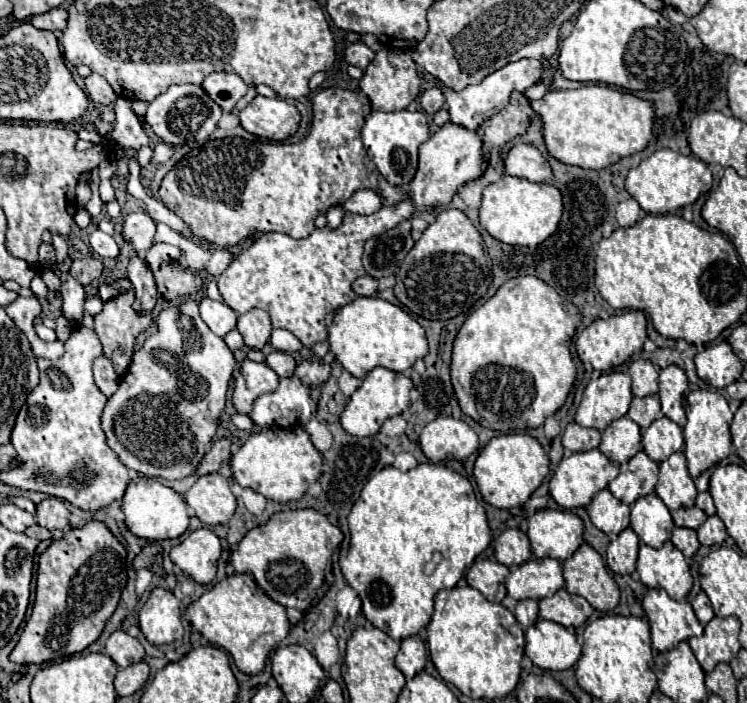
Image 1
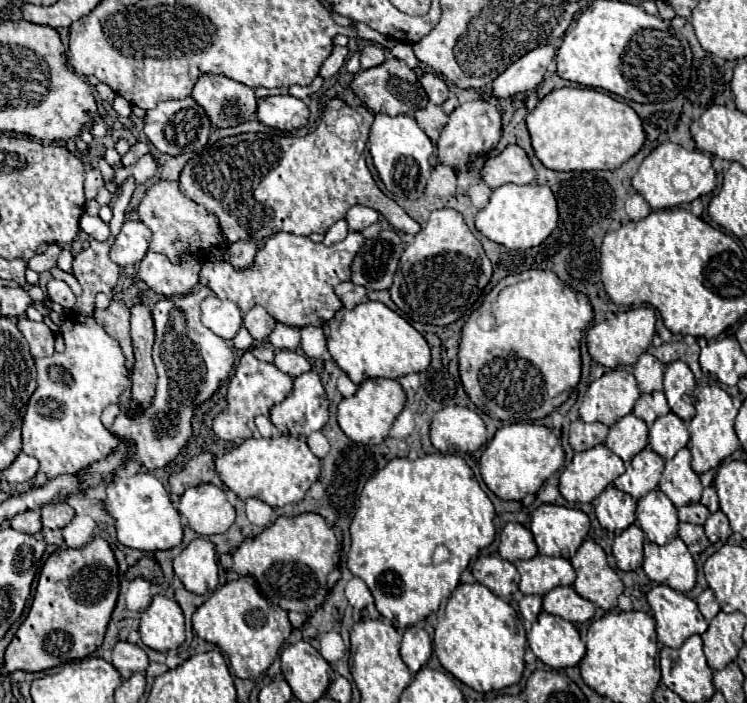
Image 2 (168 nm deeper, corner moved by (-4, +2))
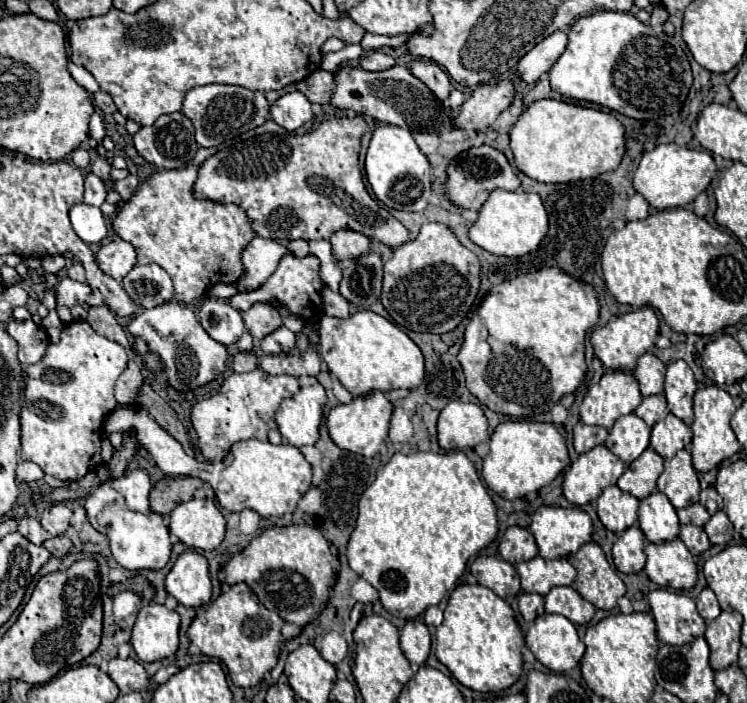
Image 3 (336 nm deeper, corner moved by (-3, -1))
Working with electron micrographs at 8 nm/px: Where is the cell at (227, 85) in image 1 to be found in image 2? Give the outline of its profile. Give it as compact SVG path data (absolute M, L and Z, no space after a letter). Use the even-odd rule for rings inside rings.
M216 74L200 76L192 98L208 114L212 130L244 124L254 118L258 108L252 88Z

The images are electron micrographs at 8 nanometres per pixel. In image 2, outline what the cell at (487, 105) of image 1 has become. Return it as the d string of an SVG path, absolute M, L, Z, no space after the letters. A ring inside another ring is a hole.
M554 44L534 48L532 52L528 52L520 60L516 60L510 68L506 68L506 72L502 72L492 82L492 90L488 92L488 96L508 98L508 96L536 88L542 82L546 68L552 62L554 54L556 54Z

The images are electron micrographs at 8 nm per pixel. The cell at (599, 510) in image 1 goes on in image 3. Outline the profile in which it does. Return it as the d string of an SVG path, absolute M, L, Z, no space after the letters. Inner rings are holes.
M617 485L607 487L597 499L597 515L601 523L617 535L637 523L637 507L639 501L629 493L623 493Z

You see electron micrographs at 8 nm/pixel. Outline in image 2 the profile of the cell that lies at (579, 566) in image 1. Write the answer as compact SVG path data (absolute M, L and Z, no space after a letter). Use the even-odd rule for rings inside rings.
M584 540L576 554L570 558L576 570L576 592L600 606L602 610L616 608L616 600L624 590L618 574L608 566L604 550L594 540Z

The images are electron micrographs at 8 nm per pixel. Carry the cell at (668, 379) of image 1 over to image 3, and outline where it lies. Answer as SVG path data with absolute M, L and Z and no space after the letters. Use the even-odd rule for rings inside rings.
M673 361L667 365L665 375L665 397L669 411L679 417L683 423L693 423L693 395L695 395L695 377L685 361Z

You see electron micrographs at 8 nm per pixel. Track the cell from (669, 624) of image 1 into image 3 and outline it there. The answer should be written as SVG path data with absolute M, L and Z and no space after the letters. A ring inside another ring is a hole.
M655 589L649 593L649 605L657 623L657 639L667 645L685 645L705 633L705 621L697 613L695 601L687 595Z

